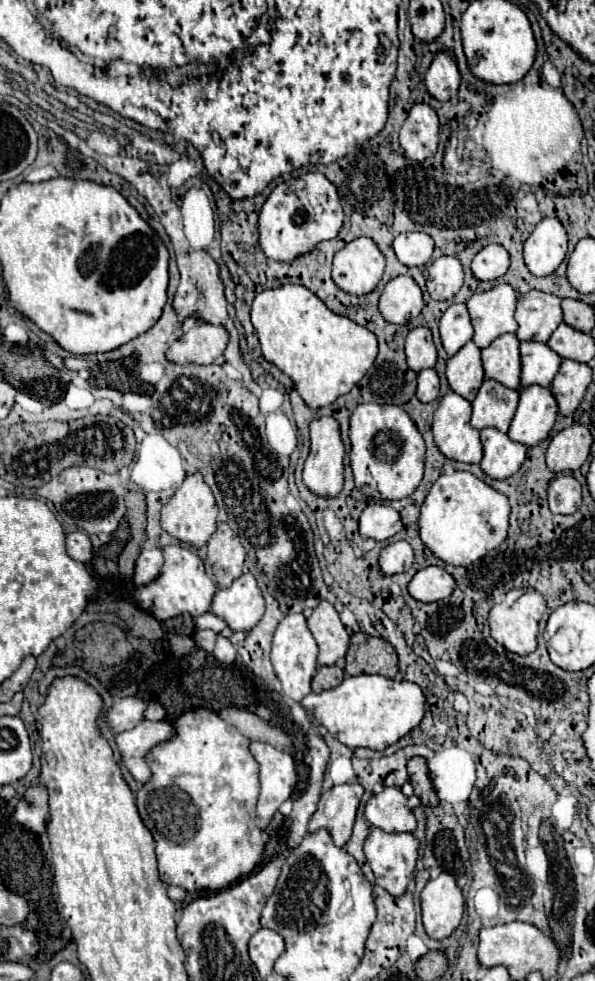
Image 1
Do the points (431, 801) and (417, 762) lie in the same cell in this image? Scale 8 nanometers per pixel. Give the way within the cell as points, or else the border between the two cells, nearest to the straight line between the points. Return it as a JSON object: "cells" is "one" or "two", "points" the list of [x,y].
{"cells":"one","points":[[432,800]]}

